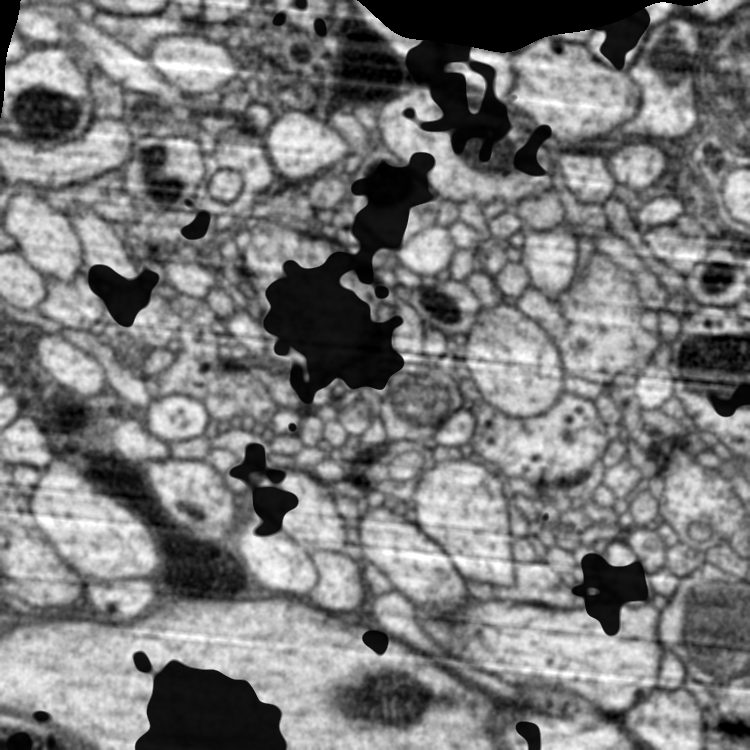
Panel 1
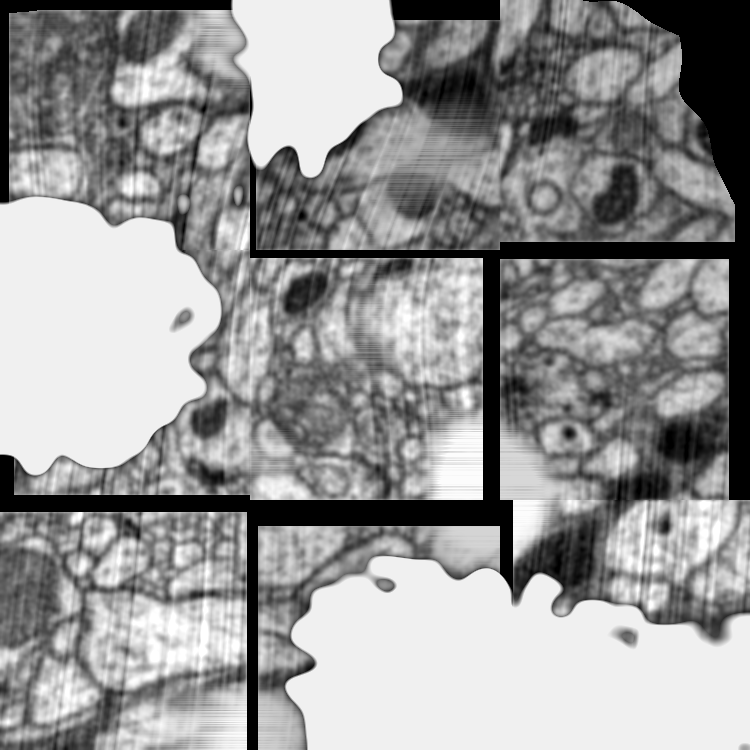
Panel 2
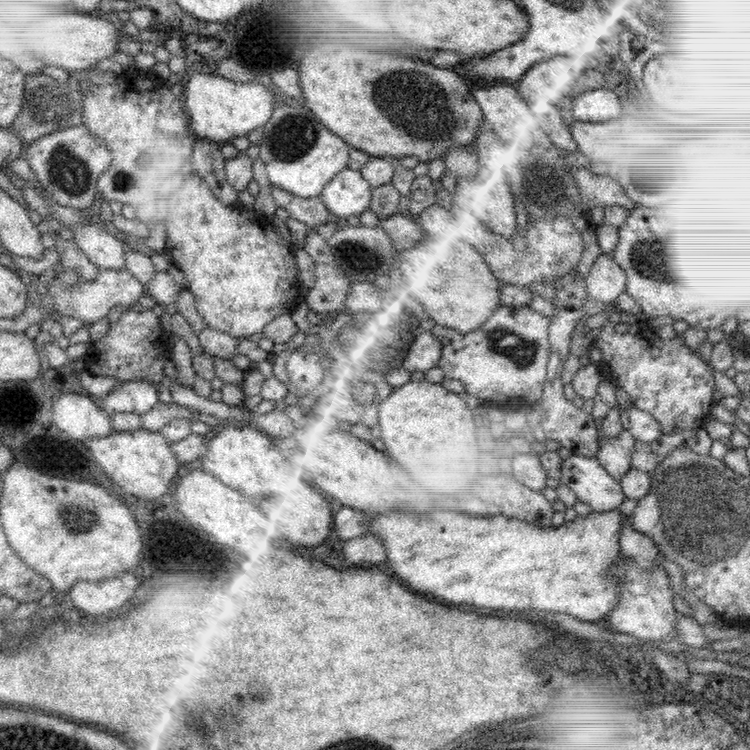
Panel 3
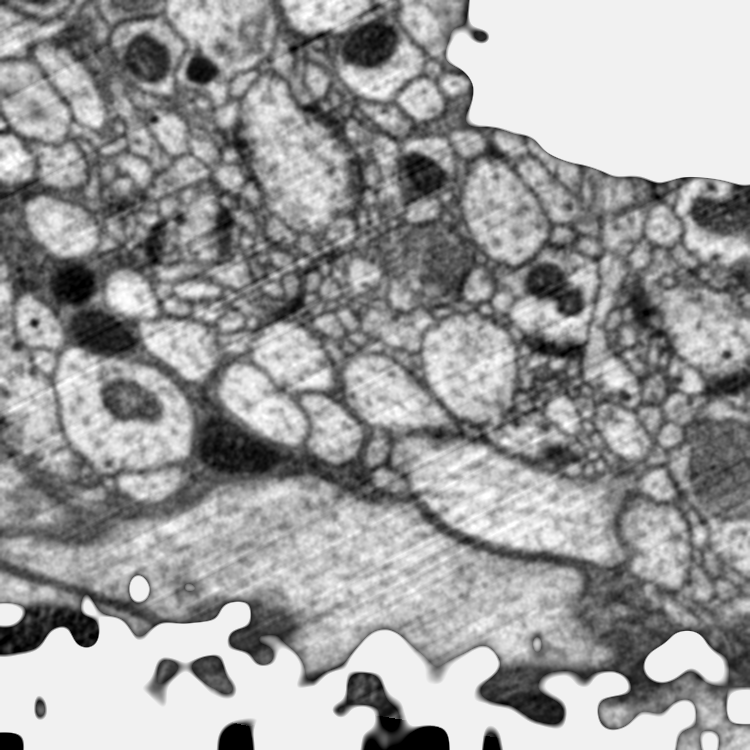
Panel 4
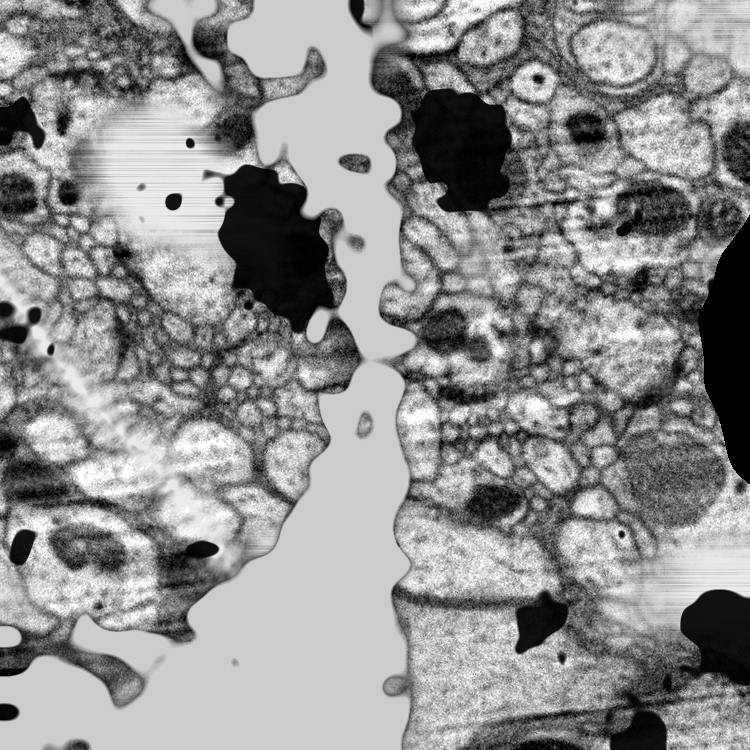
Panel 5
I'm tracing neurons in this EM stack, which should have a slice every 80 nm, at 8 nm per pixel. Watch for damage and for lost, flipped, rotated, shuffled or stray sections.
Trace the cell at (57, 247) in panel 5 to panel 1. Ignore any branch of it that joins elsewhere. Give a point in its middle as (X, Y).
(188, 279)

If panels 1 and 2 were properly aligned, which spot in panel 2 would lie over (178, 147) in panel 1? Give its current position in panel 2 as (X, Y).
(597, 162)

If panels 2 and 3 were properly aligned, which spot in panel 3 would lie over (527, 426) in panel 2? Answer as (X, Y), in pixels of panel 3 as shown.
(163, 382)

